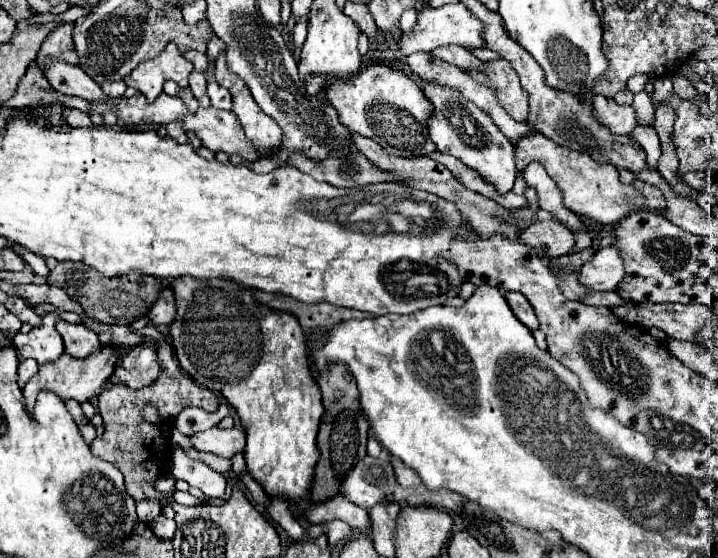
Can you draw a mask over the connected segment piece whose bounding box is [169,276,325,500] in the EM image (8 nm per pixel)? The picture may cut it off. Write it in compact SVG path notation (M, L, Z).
M181 276L169 280L169 284L177 300L177 318L171 324L169 332L181 368L197 384L221 392L237 410L237 416L247 432L247 446L243 452L247 472L261 484L265 494L269 498L285 500L303 498L311 488L313 468L319 458L317 432L325 410L321 404L319 386L311 376L307 338L299 322L293 314L271 312L269 308L253 300L251 288L239 286L227 278L199 280Z

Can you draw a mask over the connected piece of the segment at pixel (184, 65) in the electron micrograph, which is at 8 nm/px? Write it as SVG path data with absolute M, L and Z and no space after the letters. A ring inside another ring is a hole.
M167 44L167 48L153 60L141 62L131 74L133 86L147 98L147 102L155 102L157 96L163 92L163 84L167 80L175 80L179 88L187 88L189 74L193 70L193 64L187 62L175 44Z

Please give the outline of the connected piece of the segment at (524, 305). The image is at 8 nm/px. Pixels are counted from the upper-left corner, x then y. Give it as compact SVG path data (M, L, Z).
M507 292L507 294L505 294L505 300L507 300L507 304L511 306L513 314L515 314L529 330L539 330L537 316L535 316L531 304L527 302L527 298L525 298L523 294L519 294L519 292L517 292L517 294L515 294L515 292Z

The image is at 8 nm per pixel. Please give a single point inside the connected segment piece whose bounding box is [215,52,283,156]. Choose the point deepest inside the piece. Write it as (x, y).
(259, 128)

